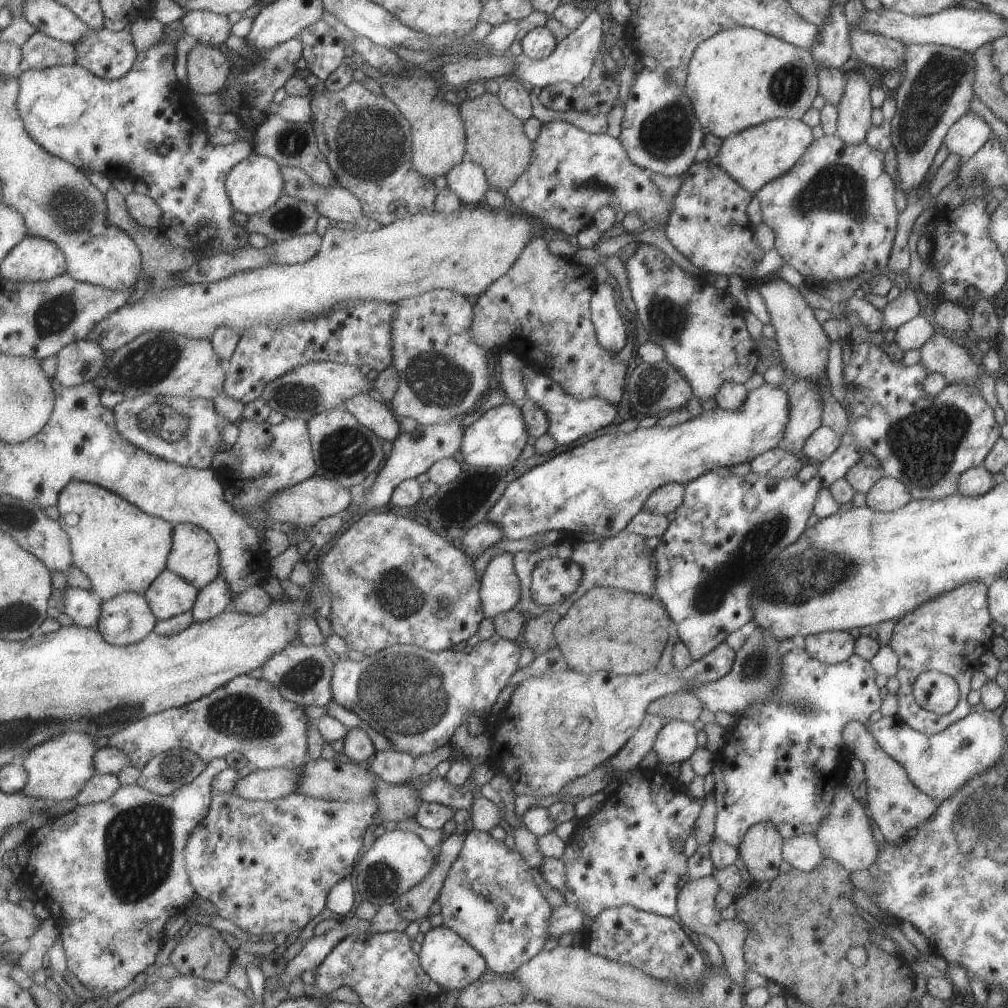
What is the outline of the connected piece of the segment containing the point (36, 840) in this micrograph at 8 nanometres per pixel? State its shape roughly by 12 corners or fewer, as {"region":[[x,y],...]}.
{"region":[[213,759],[32,831],[20,876],[95,998],[157,960]]}

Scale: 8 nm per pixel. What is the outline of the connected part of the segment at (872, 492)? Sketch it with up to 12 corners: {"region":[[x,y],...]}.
{"region":[[891,477],[878,478],[865,493],[865,504],[891,512],[911,495]]}

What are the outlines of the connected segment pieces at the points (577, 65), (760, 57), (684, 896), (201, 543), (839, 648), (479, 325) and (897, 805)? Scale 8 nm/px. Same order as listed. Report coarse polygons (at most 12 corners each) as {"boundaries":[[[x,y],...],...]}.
{"boundaries":[[[597,11],[536,61],[507,55],[519,77],[540,89],[595,73],[605,16]],[[756,28],[695,47],[684,87],[720,139],[800,119],[812,54]],[[713,875],[680,889],[683,926],[717,944],[724,968],[743,992],[748,926],[724,920],[714,905]],[[174,527],[168,567],[201,590],[222,574],[215,537]],[[849,631],[807,635],[803,648],[828,665],[854,657]],[[537,235],[472,299],[471,334],[577,400],[617,404],[599,280]],[[863,723],[844,741],[861,760],[867,813],[888,843],[938,804],[908,779]]]}

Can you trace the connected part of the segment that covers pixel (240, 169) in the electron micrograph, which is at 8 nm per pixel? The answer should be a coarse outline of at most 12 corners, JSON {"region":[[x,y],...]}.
{"region":[[251,154],[226,180],[237,211],[265,212],[284,193],[282,166]]}

